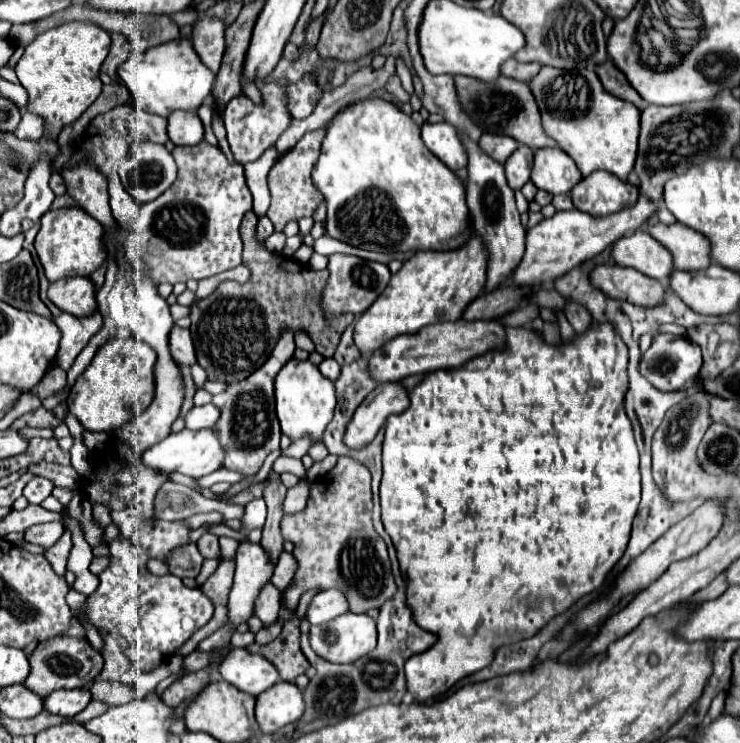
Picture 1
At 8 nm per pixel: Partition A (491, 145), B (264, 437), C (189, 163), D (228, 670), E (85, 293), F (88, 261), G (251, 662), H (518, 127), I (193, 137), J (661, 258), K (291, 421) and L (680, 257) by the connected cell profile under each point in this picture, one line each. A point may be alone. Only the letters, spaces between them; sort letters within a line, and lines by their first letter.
A
B
C
D G
E
F
H
I
J
K
L

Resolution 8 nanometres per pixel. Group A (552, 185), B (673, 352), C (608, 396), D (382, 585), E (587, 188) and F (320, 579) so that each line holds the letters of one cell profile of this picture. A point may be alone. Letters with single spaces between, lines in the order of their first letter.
A
B
C
D F
E

